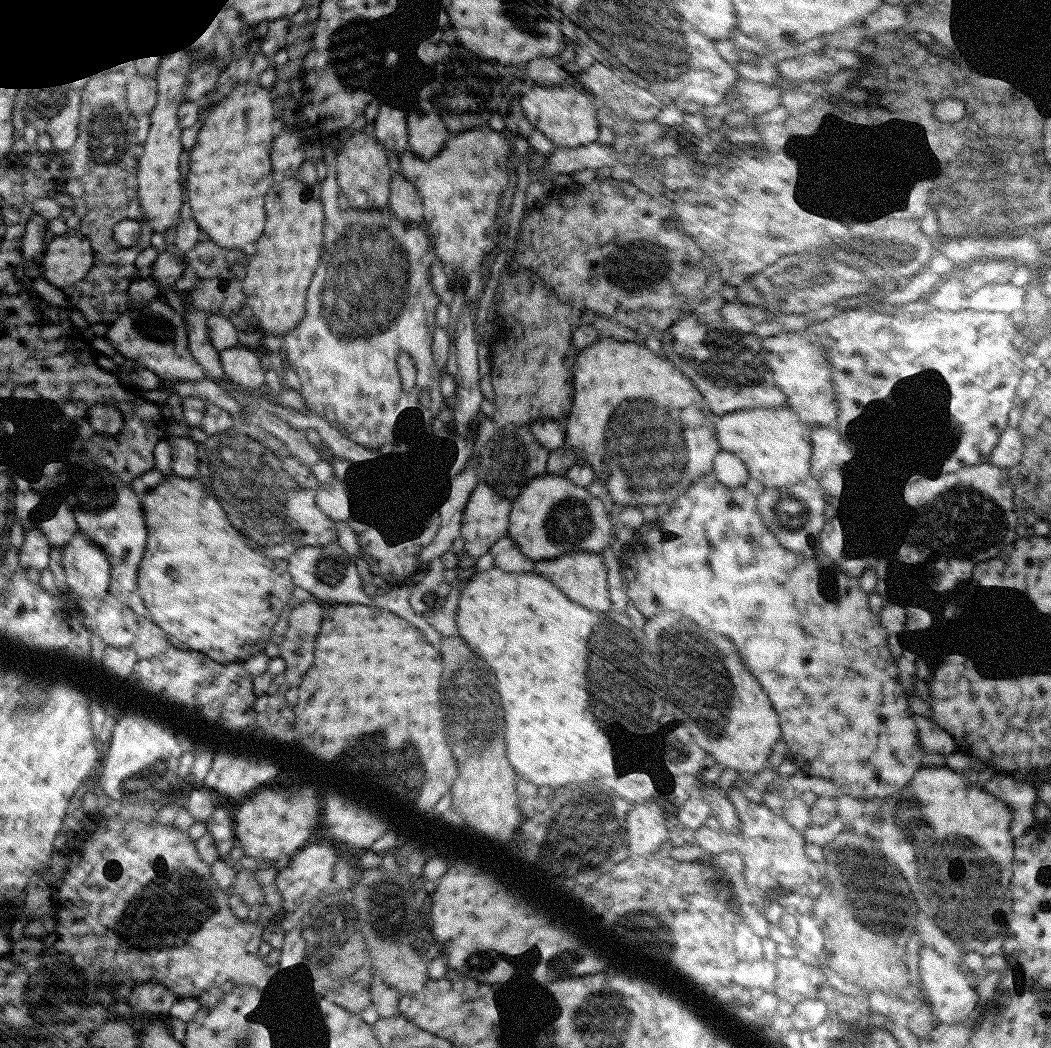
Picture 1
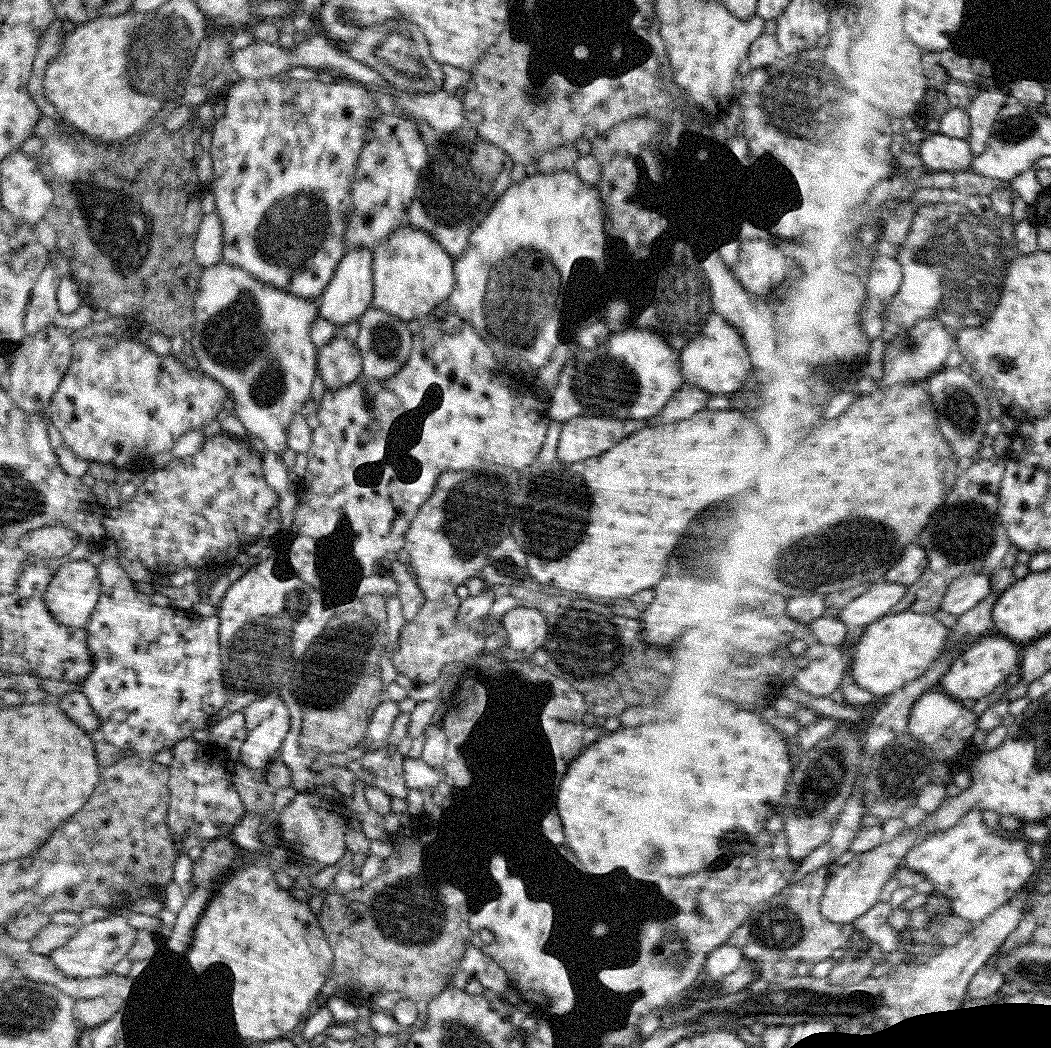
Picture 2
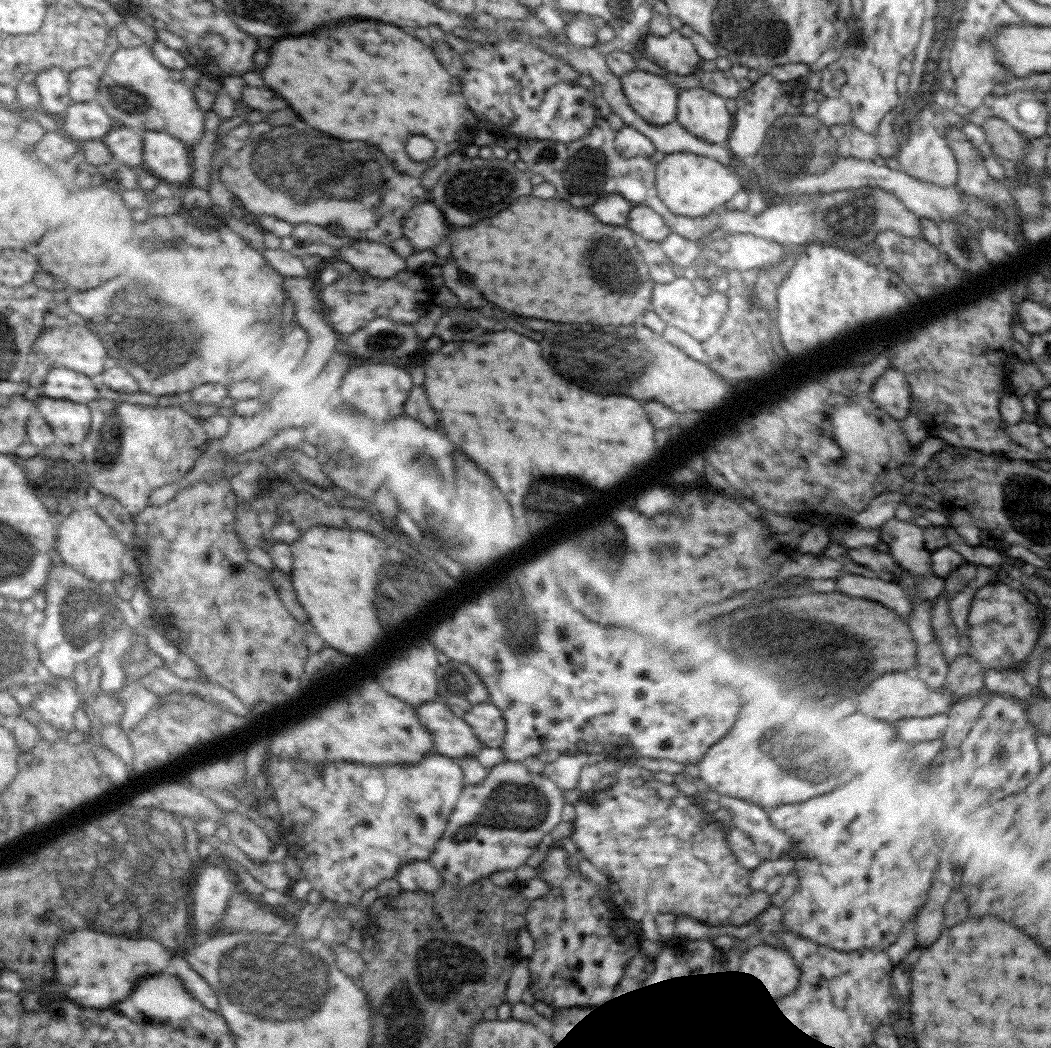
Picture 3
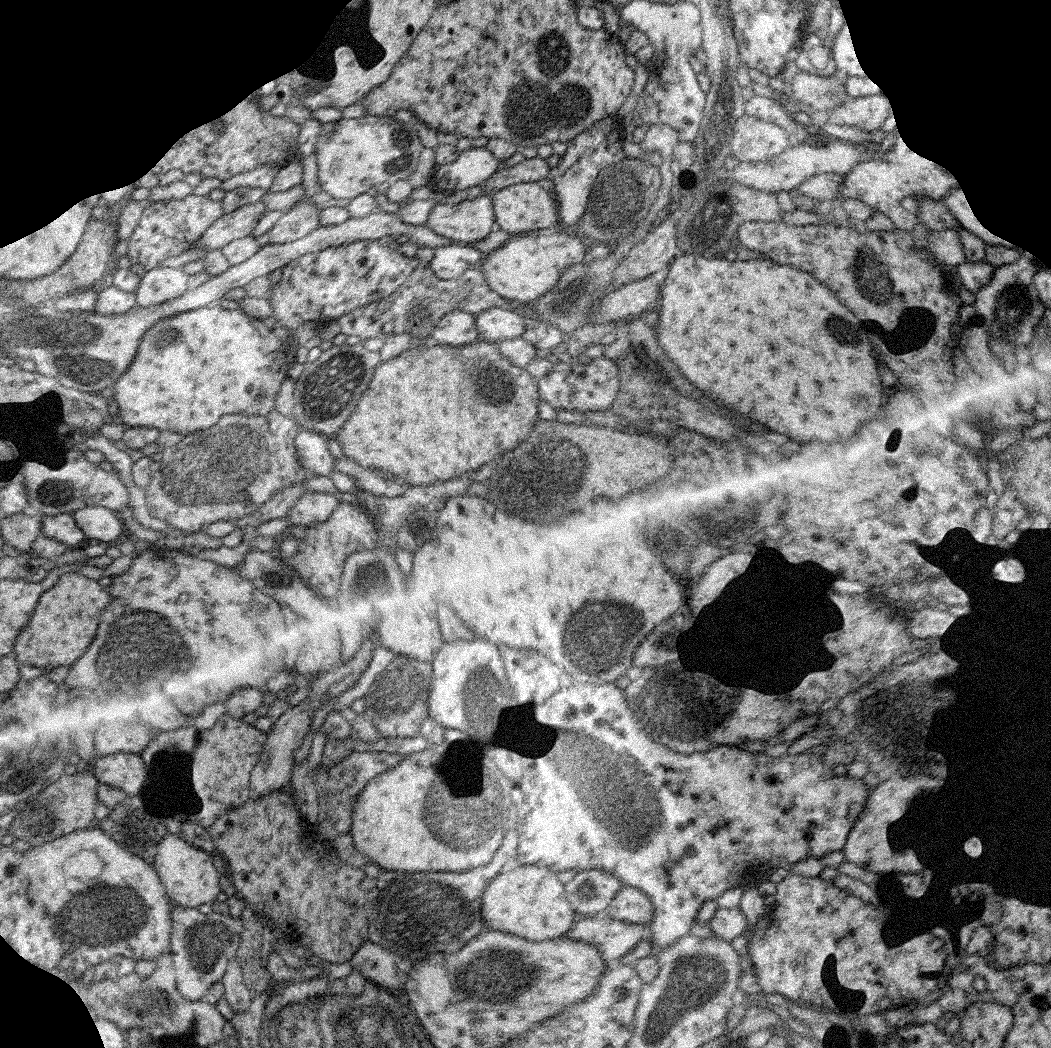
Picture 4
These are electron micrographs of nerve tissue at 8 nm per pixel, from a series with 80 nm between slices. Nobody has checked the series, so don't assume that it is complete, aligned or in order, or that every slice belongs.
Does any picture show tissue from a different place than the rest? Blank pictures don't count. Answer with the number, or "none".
none

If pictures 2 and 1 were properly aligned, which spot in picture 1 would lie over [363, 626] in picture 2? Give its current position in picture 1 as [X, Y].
[833, 833]

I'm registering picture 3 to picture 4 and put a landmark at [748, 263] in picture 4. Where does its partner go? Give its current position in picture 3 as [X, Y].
[880, 273]

